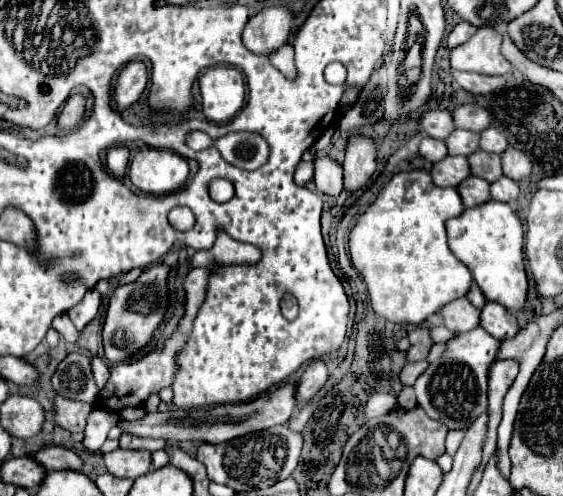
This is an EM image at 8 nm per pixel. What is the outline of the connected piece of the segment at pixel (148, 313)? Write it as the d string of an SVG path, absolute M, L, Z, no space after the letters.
M152 264L150 268L146 268L140 274L140 278L136 282L118 286L112 292L110 304L106 310L104 332L102 332L104 354L110 362L120 362L120 360L132 356L136 350L146 346L146 342L152 338L156 326L164 318L164 310L166 310L166 302L168 302L168 298L166 298L168 270L170 268L164 264Z

